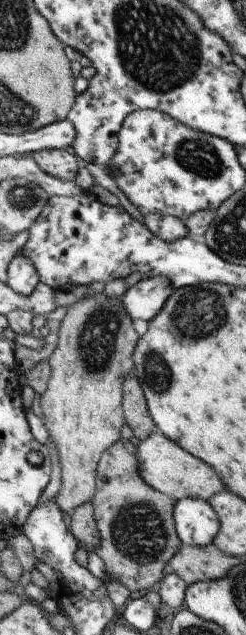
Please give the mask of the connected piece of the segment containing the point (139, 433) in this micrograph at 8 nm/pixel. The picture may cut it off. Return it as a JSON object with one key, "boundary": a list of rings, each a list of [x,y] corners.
{"boundary":[[[130,373],[125,382],[123,409],[126,424],[133,430],[135,441],[144,441],[157,430],[142,387],[136,373]]]}

